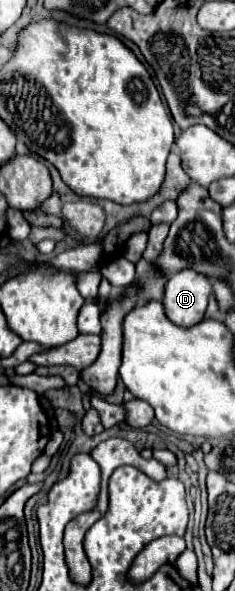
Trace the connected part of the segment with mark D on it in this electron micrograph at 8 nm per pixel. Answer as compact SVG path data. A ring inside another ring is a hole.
M183 269L169 277L165 287L165 313L179 327L193 327L205 319L211 283L203 273Z

